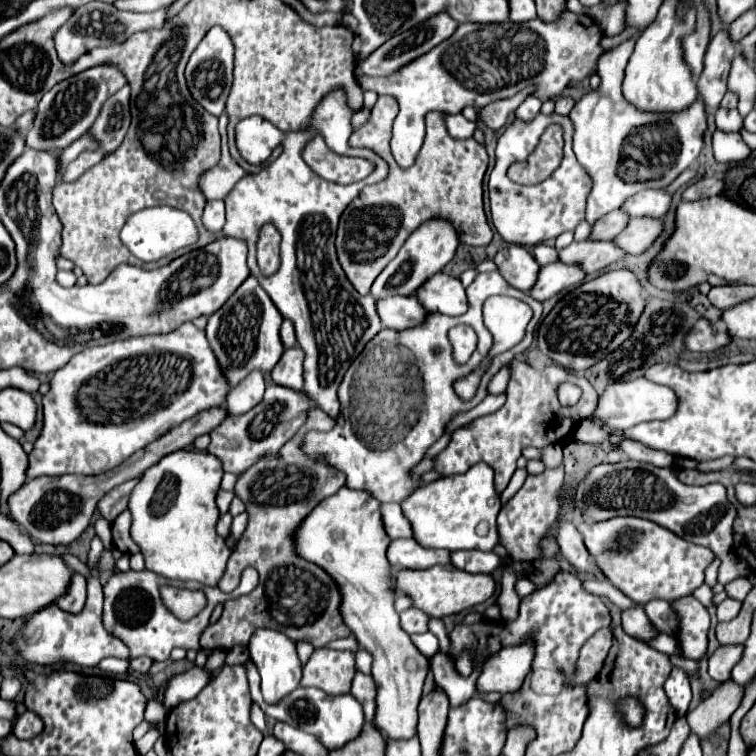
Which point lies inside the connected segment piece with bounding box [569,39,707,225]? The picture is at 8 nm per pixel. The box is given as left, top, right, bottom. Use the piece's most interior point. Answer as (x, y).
(624, 150)

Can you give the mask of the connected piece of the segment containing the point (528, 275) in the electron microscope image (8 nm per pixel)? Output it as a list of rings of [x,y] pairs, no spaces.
[[[519,245],[505,247],[495,255],[493,261],[497,263],[499,273],[511,287],[523,293],[529,293],[531,287],[535,287],[539,265],[535,263],[533,255],[525,247]]]

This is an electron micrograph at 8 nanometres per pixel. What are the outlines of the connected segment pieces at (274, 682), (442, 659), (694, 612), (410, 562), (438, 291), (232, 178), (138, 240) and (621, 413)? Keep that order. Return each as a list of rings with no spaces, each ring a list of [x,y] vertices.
[[[261,627],[259,631],[255,631],[255,635],[249,641],[249,653],[251,653],[251,661],[259,669],[261,691],[263,691],[263,699],[267,703],[277,703],[287,693],[291,693],[293,689],[299,687],[301,661],[299,661],[299,655],[297,655],[295,641],[291,641],[287,635],[283,635],[281,631],[275,631],[275,629],[263,629]]]
[[[439,651],[431,659],[431,671],[435,675],[435,683],[447,691],[451,707],[461,707],[461,703],[467,703],[467,699],[471,699],[477,693],[477,689],[475,689],[475,675],[479,675],[483,663],[485,663],[485,659],[481,657],[481,661],[475,663],[473,673],[469,677],[463,677],[455,669],[455,663],[445,653]]]
[[[683,597],[679,603],[673,603],[675,611],[681,615],[679,623],[679,645],[683,655],[689,659],[699,659],[707,651],[707,631],[709,631],[709,613],[695,597]]]
[[[395,539],[387,549],[393,569],[427,569],[433,565],[451,565],[451,551],[431,551],[419,547],[415,539]]]
[[[435,273],[431,279],[427,279],[419,287],[417,297],[429,313],[443,313],[449,317],[459,317],[467,313],[469,307],[465,287],[457,277],[447,273]]]
[[[223,137],[223,157],[217,167],[207,171],[199,179],[199,187],[203,189],[207,201],[213,201],[213,199],[225,201],[227,195],[231,193],[231,187],[235,187],[235,183],[239,183],[243,175],[247,175],[247,171],[243,171],[239,163],[231,157],[229,147],[227,147],[227,137]]]
[[[149,207],[145,211],[139,211],[127,219],[125,227],[121,229],[121,241],[129,247],[129,251],[141,259],[141,261],[157,261],[161,257],[167,257],[169,253],[193,245],[199,237],[195,221],[187,215],[187,211],[175,209],[175,207]]]
[[[643,376],[609,385],[605,389],[605,393],[599,395],[599,405],[593,415],[599,417],[601,421],[605,421],[611,429],[629,429],[643,421],[655,421],[655,419],[663,421],[663,419],[675,415],[677,407],[679,407],[679,397],[675,397],[675,393],[669,391],[669,387],[651,383]]]

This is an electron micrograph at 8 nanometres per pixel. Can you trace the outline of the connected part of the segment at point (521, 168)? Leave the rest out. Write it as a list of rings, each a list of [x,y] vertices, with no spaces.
[[[559,125],[547,127],[537,149],[527,161],[512,164],[507,170],[509,179],[523,185],[533,185],[547,179],[561,163],[563,131]]]

